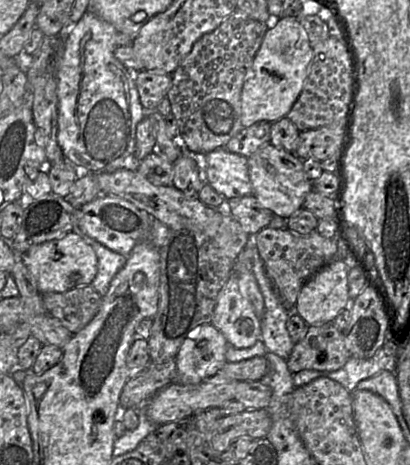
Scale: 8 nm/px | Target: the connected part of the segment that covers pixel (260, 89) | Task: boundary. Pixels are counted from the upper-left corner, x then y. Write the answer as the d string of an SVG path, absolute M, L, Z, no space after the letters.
M292 17L273 19L243 84L241 92L243 128L260 121L272 124L287 116L302 92L312 58L313 47L300 21Z

